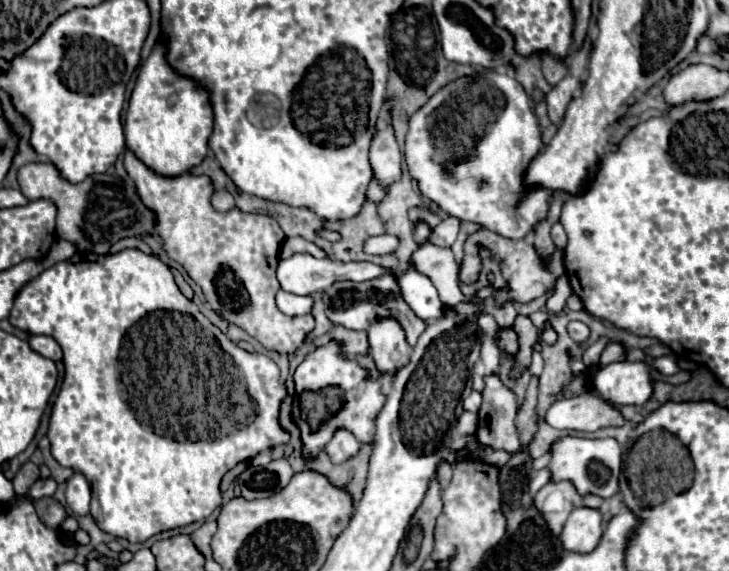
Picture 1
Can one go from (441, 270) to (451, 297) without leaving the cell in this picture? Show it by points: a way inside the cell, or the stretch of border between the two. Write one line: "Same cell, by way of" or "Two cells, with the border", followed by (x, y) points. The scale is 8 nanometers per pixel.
Same cell, by way of (447, 284)

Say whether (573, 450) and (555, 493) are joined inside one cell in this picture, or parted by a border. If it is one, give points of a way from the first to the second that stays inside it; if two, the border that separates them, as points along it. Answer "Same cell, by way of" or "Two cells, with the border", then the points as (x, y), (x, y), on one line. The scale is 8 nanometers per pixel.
Two cells, with the border (550, 482), (560, 483), (568, 481), (573, 484), (575, 491), (582, 496), (595, 494), (607, 500)

